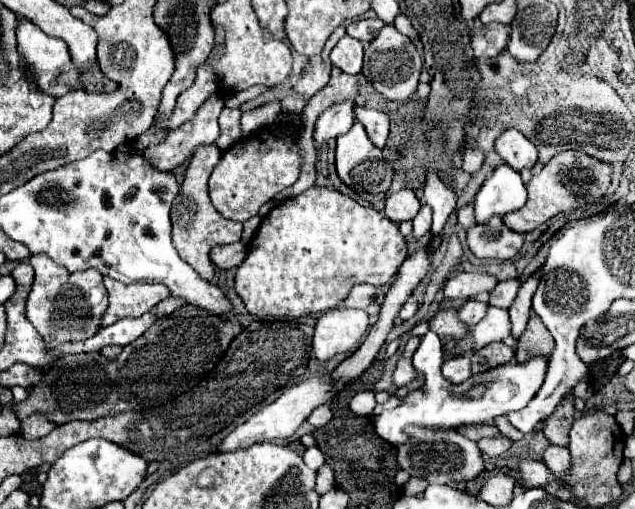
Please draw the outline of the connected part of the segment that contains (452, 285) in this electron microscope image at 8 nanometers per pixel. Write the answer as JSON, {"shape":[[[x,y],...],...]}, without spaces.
{"shape":[[[458,272],[444,286],[444,296],[448,300],[454,298],[470,298],[478,292],[492,292],[498,284],[498,278],[486,272]]]}

